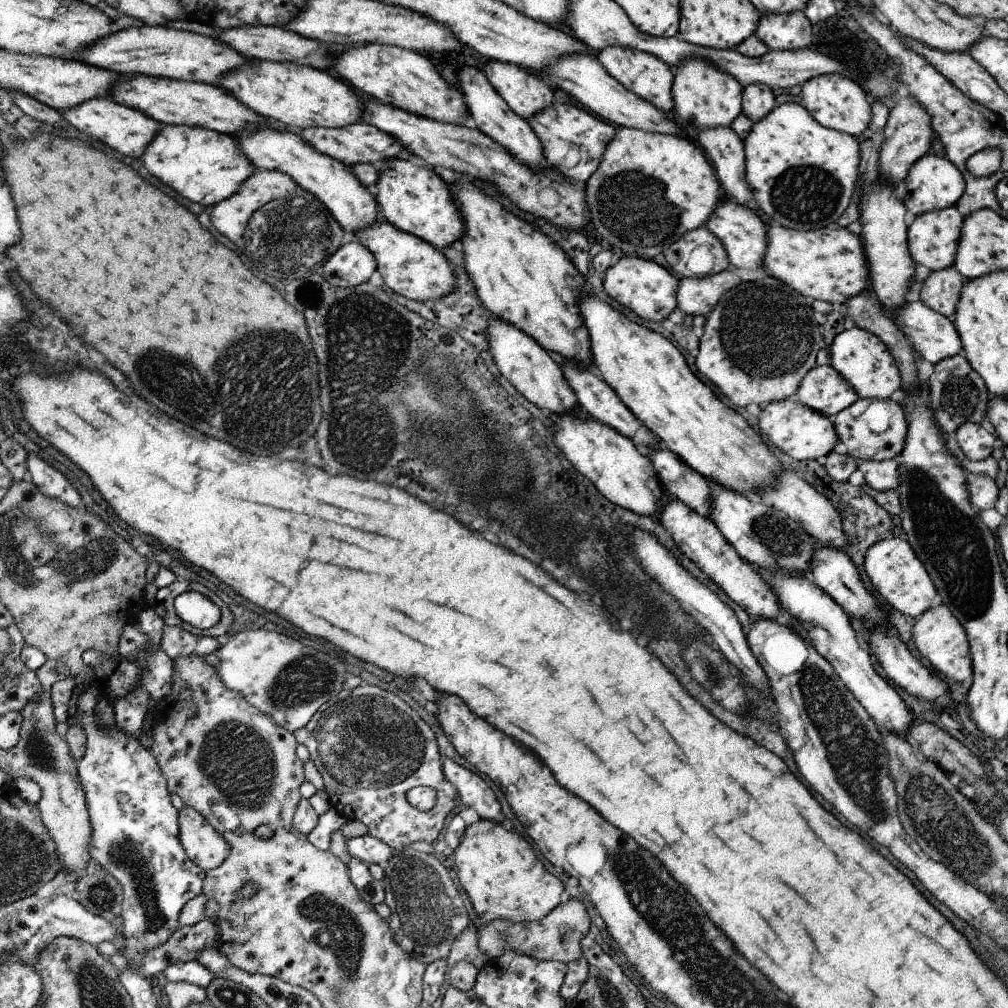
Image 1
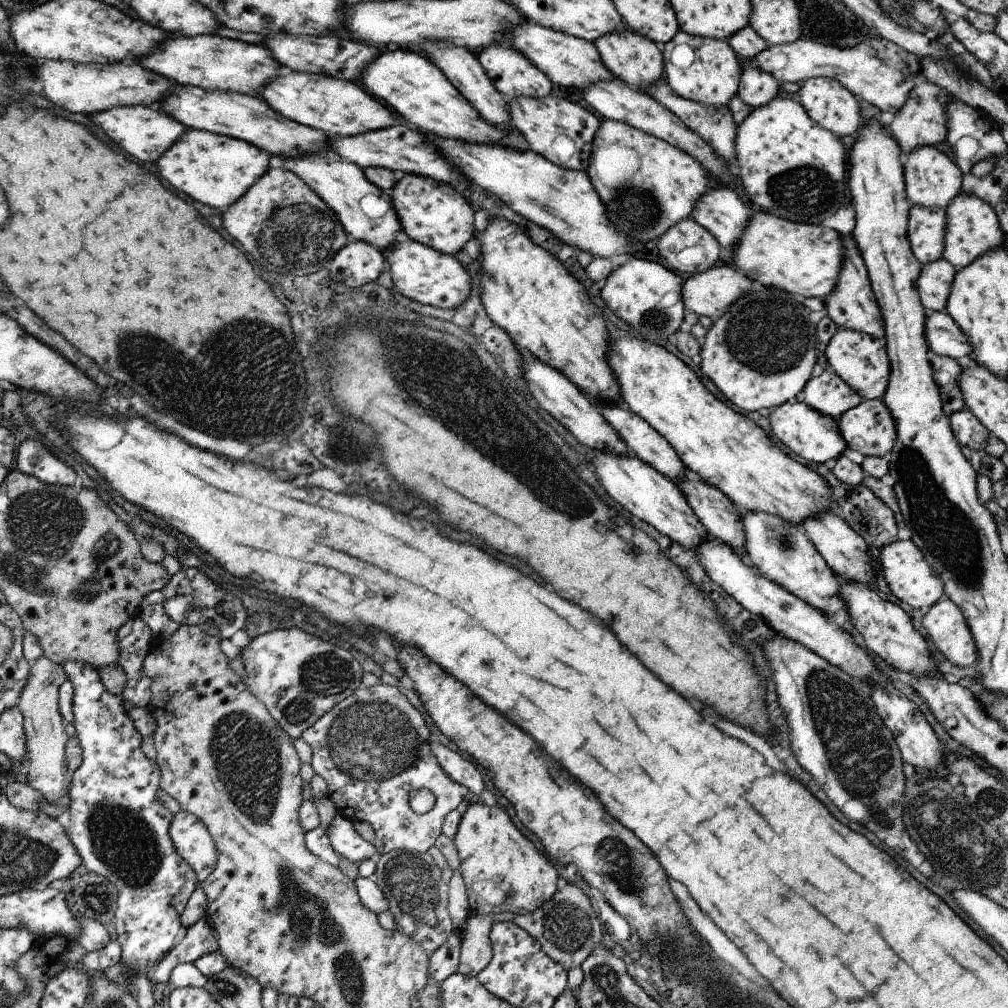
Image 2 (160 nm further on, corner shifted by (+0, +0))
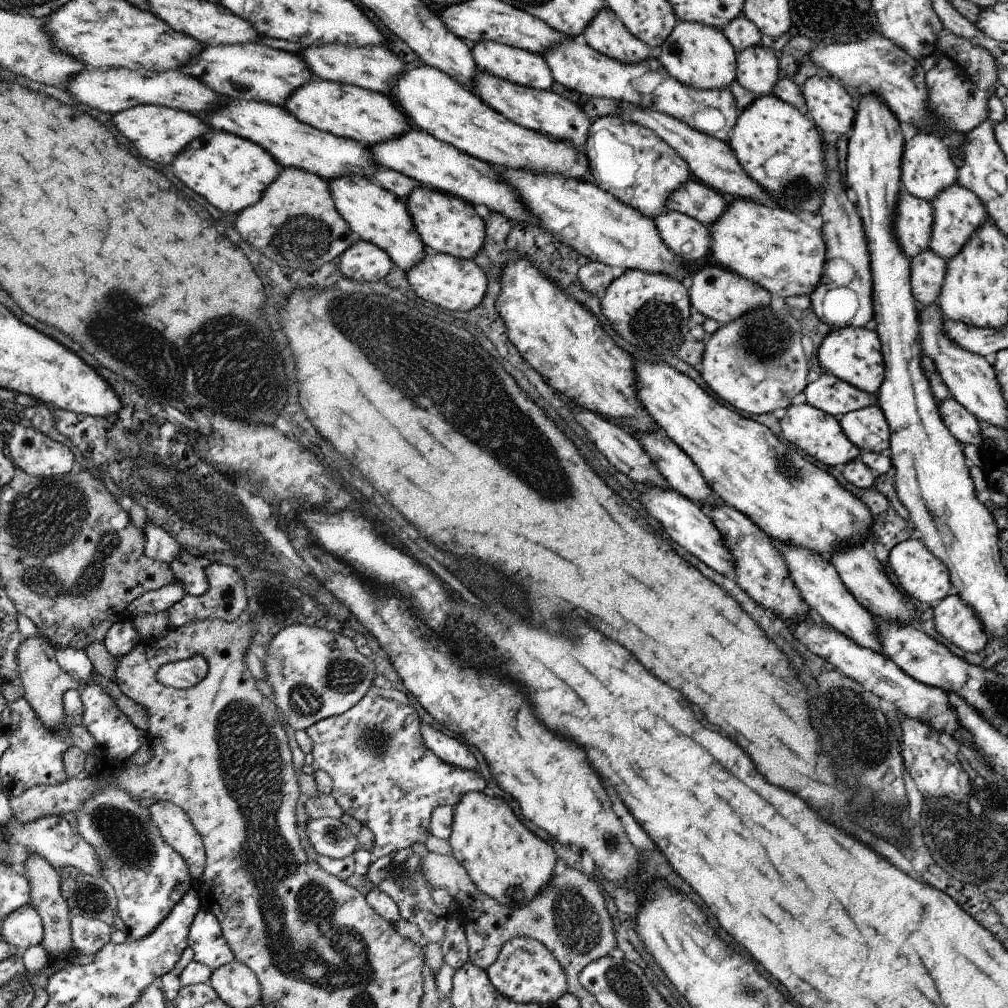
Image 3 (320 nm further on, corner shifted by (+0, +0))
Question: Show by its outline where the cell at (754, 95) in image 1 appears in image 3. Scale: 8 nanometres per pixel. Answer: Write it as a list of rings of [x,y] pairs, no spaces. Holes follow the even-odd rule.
[[[765,43],[737,53],[736,80],[756,96],[770,95],[778,80],[778,61]]]

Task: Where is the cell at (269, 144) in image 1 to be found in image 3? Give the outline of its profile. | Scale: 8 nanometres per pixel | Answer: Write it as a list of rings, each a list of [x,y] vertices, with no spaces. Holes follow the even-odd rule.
[[[347,175],[327,182],[338,212],[359,236],[360,240],[374,243],[385,250],[391,261],[406,273],[413,269],[427,254],[426,245],[415,229],[405,200],[374,183],[367,176]]]

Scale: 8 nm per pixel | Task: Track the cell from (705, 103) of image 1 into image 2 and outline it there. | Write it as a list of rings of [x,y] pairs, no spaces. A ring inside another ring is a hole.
[[[679,29],[676,36],[674,36],[670,42],[661,46],[661,52],[665,56],[665,82],[670,86],[670,88],[672,88],[672,90],[674,90],[674,94],[678,94],[678,96],[682,96],[682,98],[686,100],[700,102],[700,104],[704,104],[704,106],[712,106],[712,108],[728,106],[730,104],[730,100],[732,100],[732,96],[737,95],[738,88],[740,86],[740,78],[742,76],[742,69],[738,62],[740,58],[738,58],[734,53],[734,50],[730,48],[727,40],[692,36],[692,34],[686,34],[686,32],[682,32],[682,30]],[[683,43],[688,44],[688,46],[690,46],[690,50],[694,52],[694,60],[692,60],[692,64],[690,64],[690,66],[686,66],[686,68],[678,68],[678,66],[674,65],[669,59],[669,53],[673,46],[676,46],[676,50],[678,50],[678,46]]]

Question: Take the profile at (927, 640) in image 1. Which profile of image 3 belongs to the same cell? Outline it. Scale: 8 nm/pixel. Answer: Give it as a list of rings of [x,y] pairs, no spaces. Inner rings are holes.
[[[948,595],[933,610],[937,631],[962,650],[975,653],[990,642],[981,618],[958,595]]]

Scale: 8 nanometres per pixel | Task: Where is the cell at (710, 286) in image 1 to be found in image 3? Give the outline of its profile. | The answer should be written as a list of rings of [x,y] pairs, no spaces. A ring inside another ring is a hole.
[[[704,262],[695,270],[688,282],[689,301],[705,318],[713,318],[720,325],[731,323],[743,314],[770,305],[770,293],[758,283],[742,278],[720,267],[717,263]]]

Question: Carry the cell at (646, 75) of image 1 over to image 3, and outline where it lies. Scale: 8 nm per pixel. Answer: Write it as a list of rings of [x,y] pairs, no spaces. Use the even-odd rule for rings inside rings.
[[[608,6],[602,7],[594,15],[583,30],[581,40],[599,53],[625,63],[642,62],[657,53],[645,42],[630,34]]]

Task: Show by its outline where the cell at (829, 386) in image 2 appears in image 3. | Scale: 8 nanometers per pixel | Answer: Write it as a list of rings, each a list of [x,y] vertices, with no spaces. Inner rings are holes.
[[[826,372],[820,374],[818,381],[808,383],[803,392],[808,404],[837,418],[850,411],[871,407],[876,404],[878,396]]]

